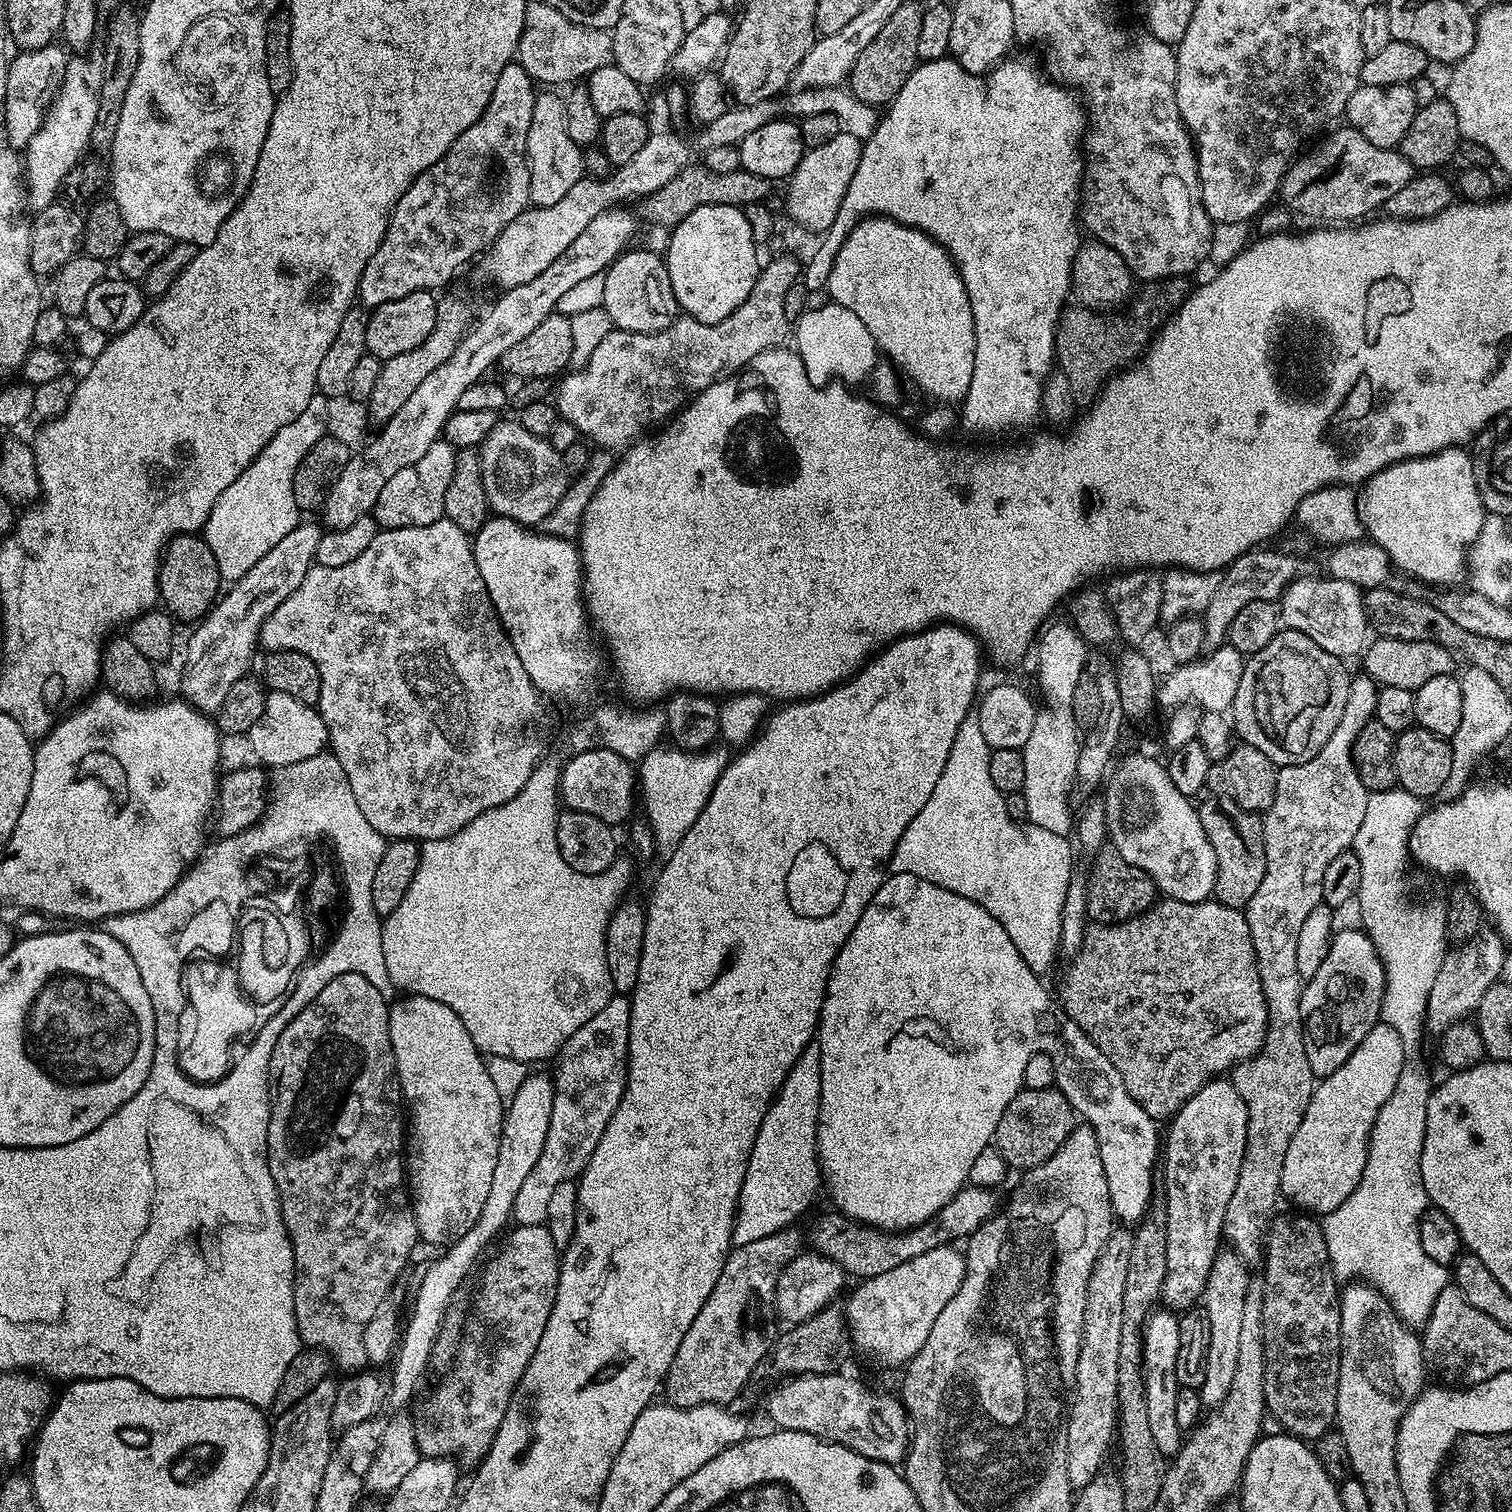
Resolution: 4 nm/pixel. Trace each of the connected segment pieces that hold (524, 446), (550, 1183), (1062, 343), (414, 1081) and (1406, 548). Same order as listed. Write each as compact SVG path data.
M501 419L490 430L490 434L479 446L480 469L482 470L482 486L486 490L489 509L497 516L505 516L507 520L517 520L525 526L536 526L543 522L558 506L558 498L567 490L570 477L564 471L564 458L554 450L545 437L535 436L526 430L515 419Z
M622 994L613 998L586 1023L570 1036L561 1048L556 1070L552 1072L554 1102L556 1106L556 1128L568 1136L564 1144L564 1152L560 1152L560 1144L556 1144L556 1128L552 1128L552 1140L546 1142L542 1158L534 1162L534 1170L522 1182L522 1190L518 1190L518 1198L514 1198L512 1215L517 1225L534 1226L544 1224L547 1218L549 1199L554 1189L563 1180L575 1181L584 1170L584 1148L576 1148L572 1140L576 1140L576 1128L588 1128L588 1120L592 1120L592 1144L598 1146L598 1138L606 1130L610 1118L614 1118L614 1110L618 1110L618 1102L622 1102L622 1094L628 1076L628 1044L631 1001Z
M1171 276L1169 280L1149 283L1145 287L1148 289L1131 301L1133 304L1128 312L1128 328L1107 320L1104 317L1107 315L1091 308L1065 307L1060 314L1060 321L1056 324L1054 360L1058 368L1065 372L1077 405L1091 405L1109 376L1141 359L1142 353L1153 339L1154 330L1163 328L1169 317L1188 297L1190 291L1188 282L1185 277Z
M408 994L389 1007L388 1021L396 1063L395 1079L410 1117L406 1180L410 1185L412 1213L416 1215L416 1230L423 1243L425 1240L428 1244L447 1246L462 1238L462 1234L478 1222L478 1214L482 1214L482 1202L486 1202L490 1181L494 1178L494 1162L498 1162L506 1104L494 1090L497 1077L488 1073L485 1057L476 1049L470 1034L466 1034L466 1026L462 1026L461 1018L450 1006L432 998Z
M1463 447L1444 448L1441 452L1436 452L1432 456L1419 456L1418 458L1410 458L1409 460L1399 460L1397 464L1386 466L1378 474L1374 474L1370 479L1364 481L1362 487L1359 489L1358 511L1360 523L1363 531L1366 533L1367 539L1387 554L1393 569L1401 568L1406 575L1413 576L1416 580L1425 580L1428 584L1444 584L1440 586L1463 585L1460 583L1463 582L1464 572L1466 576L1466 569L1470 564L1469 548L1480 540L1480 531L1484 525L1484 517L1486 515L1482 498L1480 497L1479 486L1476 484L1473 458Z

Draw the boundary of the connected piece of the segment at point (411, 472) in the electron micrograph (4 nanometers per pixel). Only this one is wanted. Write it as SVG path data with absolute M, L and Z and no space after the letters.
M441 438L433 442L418 462L398 470L398 474L382 486L382 494L378 494L378 502L370 513L372 519L381 529L426 526L441 519L444 516L446 490L450 490L450 478L454 478L457 455L457 449L447 440Z

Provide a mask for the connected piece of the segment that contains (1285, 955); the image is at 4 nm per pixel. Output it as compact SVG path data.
M1363 674L1353 675L1348 685L1350 694L1346 698L1346 707L1342 709L1342 718L1338 718L1338 726L1334 726L1334 734L1326 738L1326 746L1322 746L1322 750L1318 750L1314 758L1301 764L1283 765L1277 771L1274 802L1262 816L1266 874L1262 874L1262 886L1258 886L1254 898L1250 898L1247 908L1243 909L1250 926L1250 938L1256 955L1258 978L1262 982L1262 994L1268 1007L1268 1033L1260 1053L1237 1064L1230 1072L1232 1084L1238 1090L1238 1094L1242 1094L1242 1102L1246 1102L1248 1125L1246 1150L1242 1154L1242 1170L1238 1170L1238 1186L1234 1186L1234 1194L1230 1194L1230 1203L1226 1205L1222 1236L1227 1247L1237 1252L1245 1262L1261 1259L1262 1243L1266 1238L1269 1223L1277 1211L1276 1198L1281 1195L1280 1175L1283 1158L1287 1147L1290 1146L1290 1140L1294 1138L1295 1131L1303 1120L1303 1115L1306 1114L1314 1087L1310 1062L1306 1062L1304 1027L1300 1013L1302 981L1298 974L1298 934L1302 930L1302 922L1306 922L1310 915L1310 910L1314 910L1322 902L1322 874L1326 866L1330 866L1330 862L1334 862L1338 854L1352 848L1354 838L1358 834L1358 826L1362 826L1362 817L1366 815L1369 790L1362 786L1362 778L1356 772L1352 747L1358 734L1362 734L1362 726L1366 726L1366 722L1370 722L1376 715L1378 685L1376 681Z

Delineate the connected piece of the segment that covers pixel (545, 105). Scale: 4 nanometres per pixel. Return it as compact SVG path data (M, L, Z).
M552 90L539 93L534 102L534 114L530 118L530 134L526 138L528 147L528 169L530 170L529 201L535 207L554 206L554 202L562 202L566 193L574 186L574 182L585 179L584 156L581 145L566 134L568 115L564 109L564 100L556 97Z

